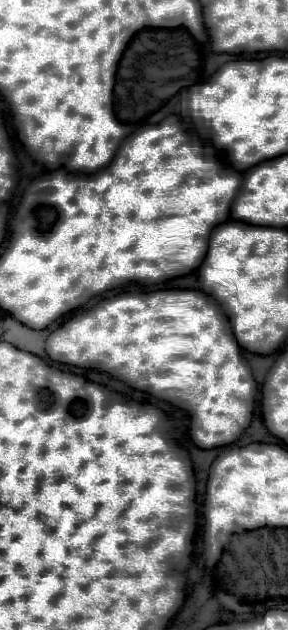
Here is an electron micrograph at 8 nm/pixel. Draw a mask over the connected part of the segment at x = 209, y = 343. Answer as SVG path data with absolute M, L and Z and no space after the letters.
M139 290L105 298L95 308L69 318L51 332L45 350L53 362L105 372L131 388L135 386L139 392L147 392L183 410L191 418L191 440L197 448L211 450L227 446L235 442L251 422L257 384L231 334L227 316L219 310L215 300L207 298L207 294L203 296L201 290Z

